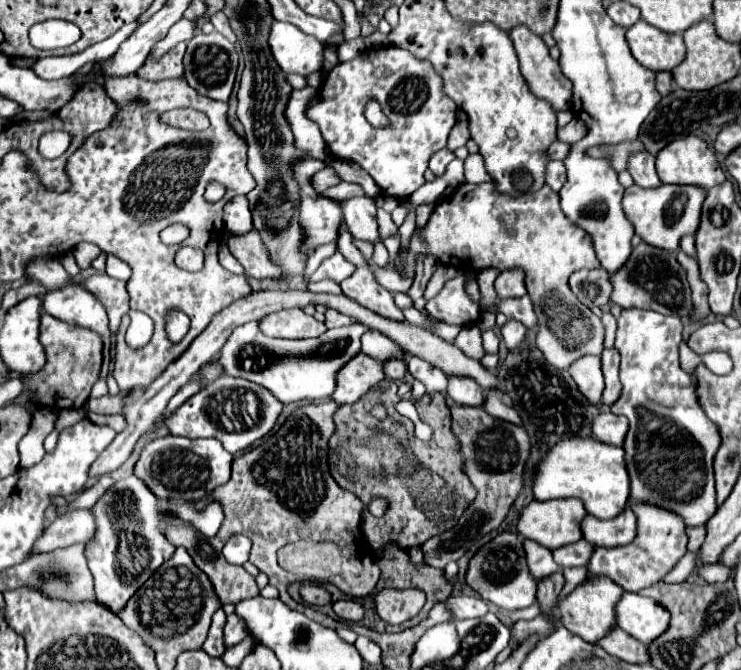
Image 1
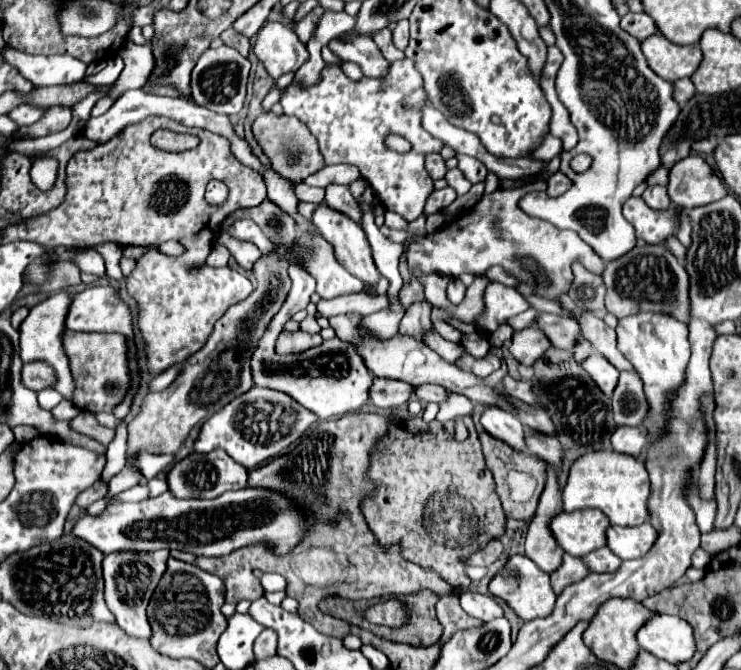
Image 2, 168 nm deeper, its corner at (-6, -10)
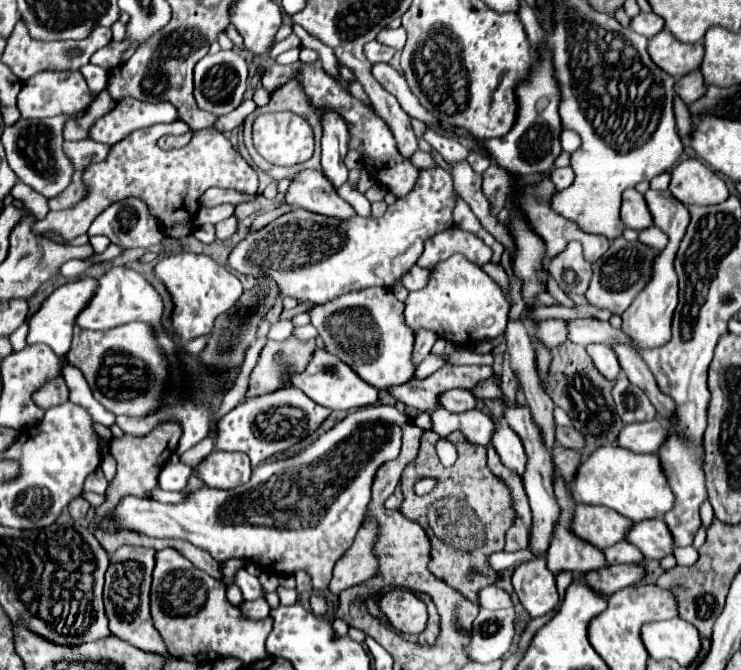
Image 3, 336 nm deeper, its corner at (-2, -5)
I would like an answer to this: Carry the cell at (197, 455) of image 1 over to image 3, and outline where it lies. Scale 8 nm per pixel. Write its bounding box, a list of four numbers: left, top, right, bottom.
[196,451,252,489]

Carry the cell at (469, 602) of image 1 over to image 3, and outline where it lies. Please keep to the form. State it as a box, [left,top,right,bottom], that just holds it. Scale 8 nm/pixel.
[480,585,512,609]

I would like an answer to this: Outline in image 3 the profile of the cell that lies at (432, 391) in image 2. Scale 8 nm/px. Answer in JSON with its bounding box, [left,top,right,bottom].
[442,389,478,413]

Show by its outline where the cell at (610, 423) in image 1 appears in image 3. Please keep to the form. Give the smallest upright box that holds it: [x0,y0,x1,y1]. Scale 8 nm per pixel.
[618,419,668,453]

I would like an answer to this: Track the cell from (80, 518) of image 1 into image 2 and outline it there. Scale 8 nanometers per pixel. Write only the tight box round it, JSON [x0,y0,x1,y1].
[72,488,308,556]

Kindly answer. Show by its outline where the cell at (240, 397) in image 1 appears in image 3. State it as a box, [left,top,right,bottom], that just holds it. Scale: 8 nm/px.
[216,387,332,465]

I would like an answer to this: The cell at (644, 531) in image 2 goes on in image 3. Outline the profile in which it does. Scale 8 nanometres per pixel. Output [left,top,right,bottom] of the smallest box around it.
[626,519,674,559]

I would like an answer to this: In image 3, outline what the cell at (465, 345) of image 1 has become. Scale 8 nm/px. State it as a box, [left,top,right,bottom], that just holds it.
[388,365,494,413]

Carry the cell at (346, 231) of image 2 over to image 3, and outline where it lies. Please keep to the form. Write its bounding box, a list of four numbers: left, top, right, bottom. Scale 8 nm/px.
[284,169,354,219]

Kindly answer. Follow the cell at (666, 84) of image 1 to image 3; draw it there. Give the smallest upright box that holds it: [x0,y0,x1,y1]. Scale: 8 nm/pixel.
[674,71,706,105]

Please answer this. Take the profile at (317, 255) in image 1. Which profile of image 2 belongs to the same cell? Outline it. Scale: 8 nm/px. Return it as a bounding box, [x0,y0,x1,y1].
[300,302,320,334]

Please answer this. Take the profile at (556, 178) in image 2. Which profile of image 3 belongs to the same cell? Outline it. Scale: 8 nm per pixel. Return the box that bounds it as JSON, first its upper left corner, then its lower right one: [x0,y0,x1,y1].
[550,167,574,191]

